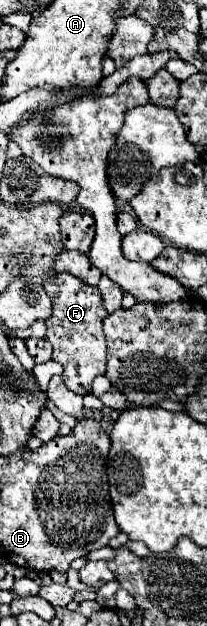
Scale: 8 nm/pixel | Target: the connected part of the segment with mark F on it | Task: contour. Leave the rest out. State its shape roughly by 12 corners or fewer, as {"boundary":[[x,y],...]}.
{"boundary":[[71,274],[43,284],[47,340],[63,382],[89,394],[105,374],[107,316],[97,286]]}

